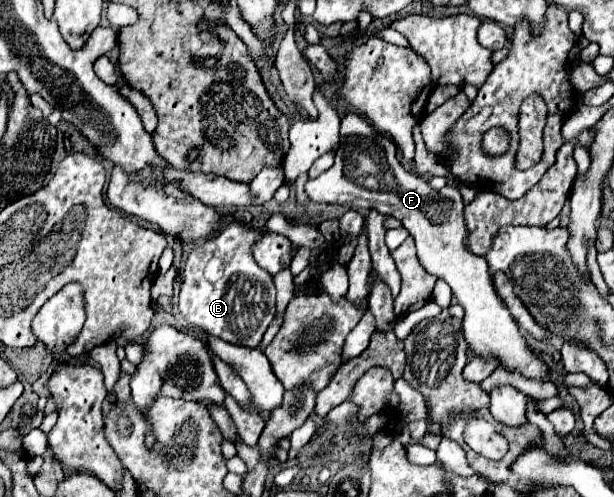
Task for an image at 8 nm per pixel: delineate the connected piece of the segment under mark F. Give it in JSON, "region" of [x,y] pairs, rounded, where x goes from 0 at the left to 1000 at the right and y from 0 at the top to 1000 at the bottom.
{"region":[[[565,227],[565,235],[555,243],[555,292],[546,308],[542,336],[516,360],[503,360],[497,384],[513,408],[562,412],[565,421],[581,425],[614,421],[650,441],[679,489],[686,533],[699,549],[728,565],[738,581],[738,594],[744,598],[744,610],[754,618],[757,638],[751,662],[764,706],[787,726],[806,722],[809,734],[822,734],[826,742],[842,746],[858,763],[891,767],[897,759],[894,734],[862,702],[842,646],[803,573],[803,549],[793,525],[767,509],[761,493],[764,461],[754,437],[757,408],[748,376],[725,372],[715,384],[702,380],[686,356],[660,344],[643,308],[647,296],[640,284],[617,272],[585,231]]]}

